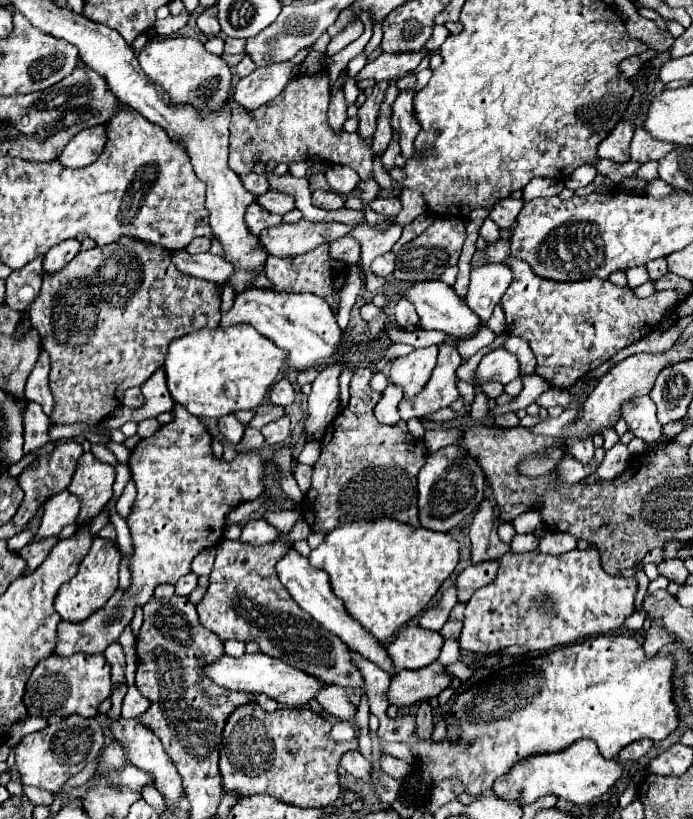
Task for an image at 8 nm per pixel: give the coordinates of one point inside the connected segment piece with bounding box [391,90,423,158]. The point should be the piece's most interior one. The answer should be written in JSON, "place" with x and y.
{"place":[404,120]}

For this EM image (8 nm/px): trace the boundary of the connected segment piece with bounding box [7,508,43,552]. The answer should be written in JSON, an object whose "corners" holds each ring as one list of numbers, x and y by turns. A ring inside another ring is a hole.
{"corners":[[43,508,37,512,37,516,29,522,29,526,23,530,23,532,19,532,19,534,15,534,13,538,9,538,7,540,7,548,9,550,13,550,13,552,19,552,31,538,33,538,33,534,37,532,37,528,39,528,39,522,41,522,41,514,43,514]]}

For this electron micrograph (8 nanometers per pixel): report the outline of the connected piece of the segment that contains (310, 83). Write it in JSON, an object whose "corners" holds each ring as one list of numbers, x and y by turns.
{"corners":[[319,70,315,74,307,74,307,76,295,76,291,78,291,82,283,88,283,94,279,94,277,98,273,98,271,102,263,104,259,110,251,112,251,114,245,114,245,110,241,110,239,106,235,106,231,102,231,108,233,108,233,116,231,116,231,136,229,136,229,148,231,148,231,154,229,154,229,166,233,172,237,174,249,174,253,170,253,156,255,154,261,154,261,162,267,164,269,160,275,160,275,162,285,162,285,164,291,164,295,160,309,160,311,156,317,156,319,160,325,160,325,162,333,162,333,164,343,164,343,166,349,166,353,168,361,180,369,180,373,178,373,140,367,138,363,140,357,132,351,132,347,134,345,130,341,130,339,134,335,134,335,130,329,126,327,122,327,110,330,102,330,79,329,72,327,70]]}

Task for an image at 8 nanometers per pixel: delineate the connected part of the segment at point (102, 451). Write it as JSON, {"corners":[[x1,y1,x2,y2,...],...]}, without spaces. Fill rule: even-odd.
{"corners":[[97,444,97,446,93,446,93,448,91,448,91,452,93,452,93,454,95,454,95,458,99,458,101,462,107,462,107,464,111,464,111,466,119,464,119,462,117,462,117,458,115,458,115,454,113,454,107,446]]}

